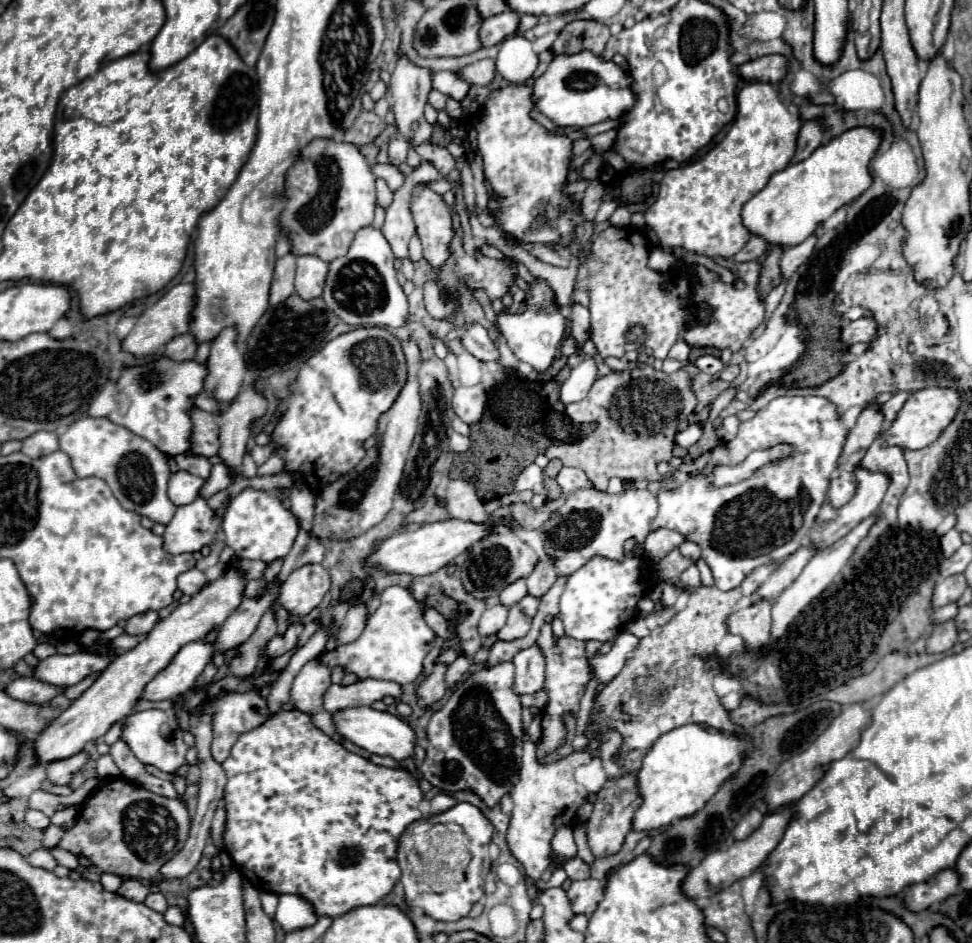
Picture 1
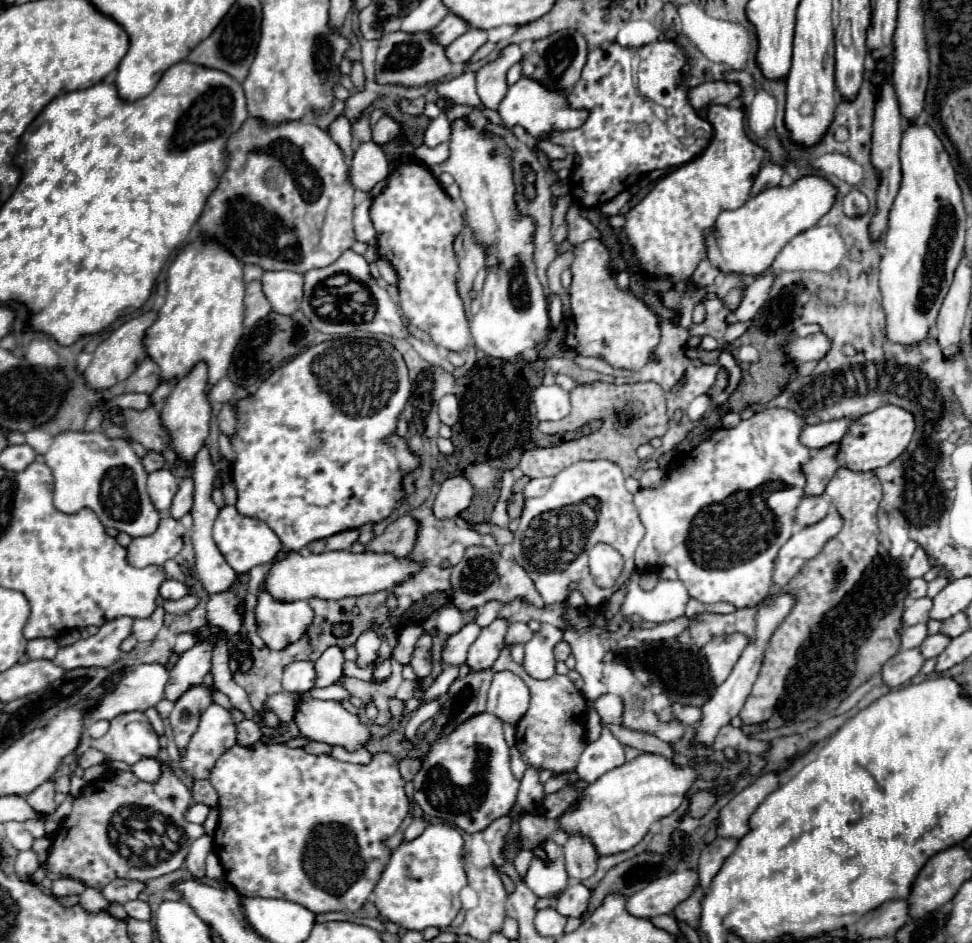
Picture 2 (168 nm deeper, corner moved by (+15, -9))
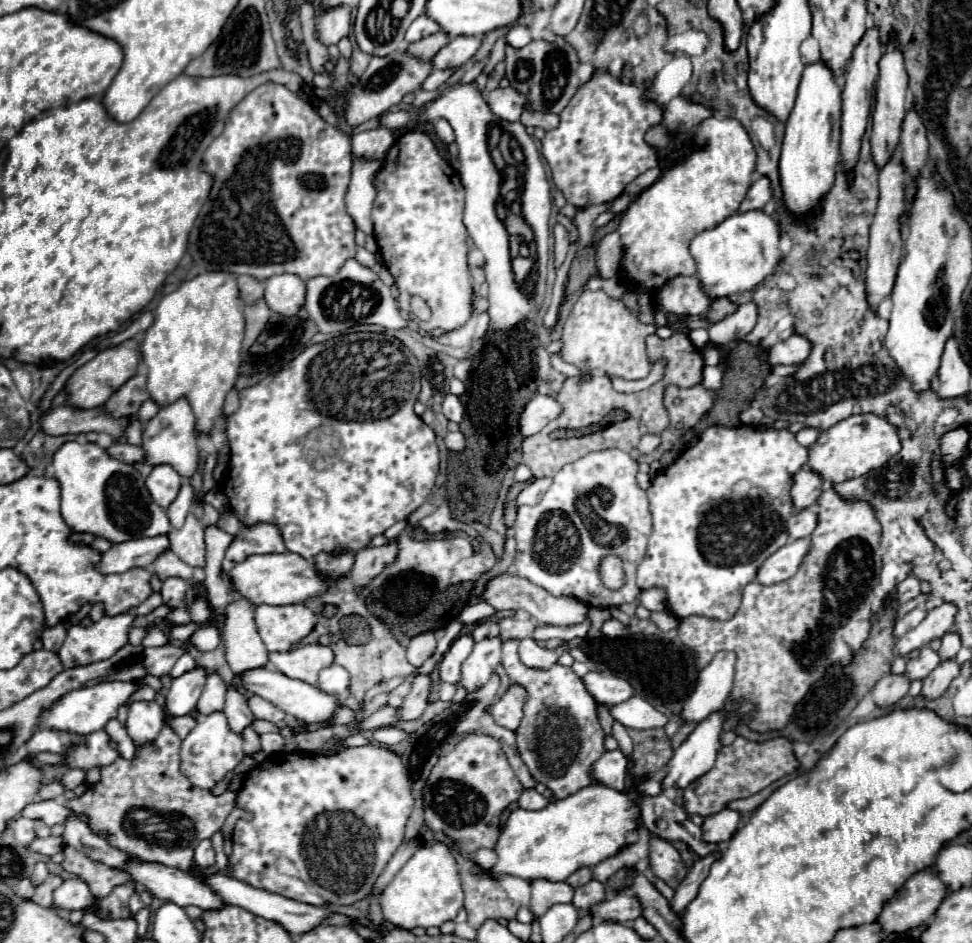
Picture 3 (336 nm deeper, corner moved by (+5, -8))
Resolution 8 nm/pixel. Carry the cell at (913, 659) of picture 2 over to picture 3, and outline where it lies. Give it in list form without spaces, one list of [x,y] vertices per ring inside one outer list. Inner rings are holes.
[[[886,675],[874,685],[870,697],[876,707],[890,707],[908,693],[908,687],[910,681],[904,675]]]

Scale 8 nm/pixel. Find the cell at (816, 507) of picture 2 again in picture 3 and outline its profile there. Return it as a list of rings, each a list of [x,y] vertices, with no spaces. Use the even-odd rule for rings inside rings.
[[[812,509],[800,511],[800,513],[792,513],[792,517],[788,519],[788,535],[792,539],[802,539],[802,537],[810,537],[810,531],[814,531],[814,523],[816,523],[816,513]]]

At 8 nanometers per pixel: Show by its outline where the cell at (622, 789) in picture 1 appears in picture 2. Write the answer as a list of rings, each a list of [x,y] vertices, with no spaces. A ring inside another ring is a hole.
[[[570,836],[564,844],[564,860],[566,860],[566,872],[574,880],[590,878],[596,872],[598,862],[596,846],[588,836]]]

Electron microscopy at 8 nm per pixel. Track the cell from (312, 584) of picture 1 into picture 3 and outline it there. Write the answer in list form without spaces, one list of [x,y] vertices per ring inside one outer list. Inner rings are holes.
[[[302,603],[284,607],[262,605],[254,611],[254,623],[270,653],[288,651],[314,629],[316,615]]]

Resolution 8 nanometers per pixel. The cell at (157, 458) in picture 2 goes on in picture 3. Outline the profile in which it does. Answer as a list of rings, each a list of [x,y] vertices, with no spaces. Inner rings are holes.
[[[112,443],[108,449],[106,449],[106,453],[110,455],[110,457],[114,457],[114,459],[118,459],[118,461],[122,461],[122,463],[138,463],[138,461],[142,461],[142,449],[140,447],[136,447],[136,445],[128,445],[128,443]]]

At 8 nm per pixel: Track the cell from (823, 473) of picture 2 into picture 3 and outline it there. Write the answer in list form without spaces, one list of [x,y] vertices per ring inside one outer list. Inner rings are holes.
[[[802,469],[794,475],[794,485],[790,489],[790,497],[792,497],[792,507],[794,511],[802,511],[812,507],[818,501],[822,479],[818,479],[818,475],[814,475],[808,469]]]

